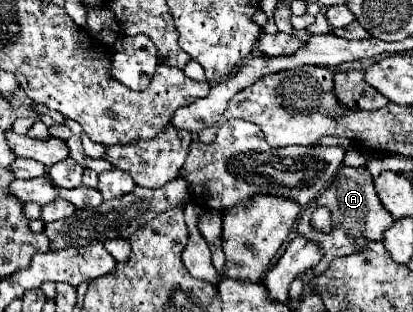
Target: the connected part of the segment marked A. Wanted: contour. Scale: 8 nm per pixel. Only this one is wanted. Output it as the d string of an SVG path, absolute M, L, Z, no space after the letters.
M340 167L332 185L310 205L304 207L302 215L312 217L312 213L318 207L326 207L332 213L332 231L324 233L316 227L312 227L312 239L318 241L322 245L324 257L322 261L314 267L314 273L320 275L328 269L328 265L336 259L336 257L344 257L344 255L352 255L364 249L364 245L368 241L384 241L384 231L390 229L390 225L394 225L394 217L386 211L386 207L382 205L382 201L378 199L376 187L374 187L374 179L370 175L370 171L366 167Z

